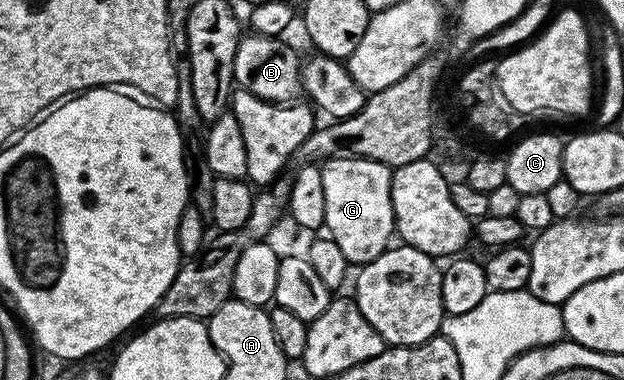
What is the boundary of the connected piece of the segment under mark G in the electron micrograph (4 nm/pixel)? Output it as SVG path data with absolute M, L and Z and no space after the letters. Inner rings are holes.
M335 157L320 165L323 195L327 198L325 228L343 250L350 265L360 266L379 258L395 236L395 214L391 200L393 174L389 166L359 157Z

